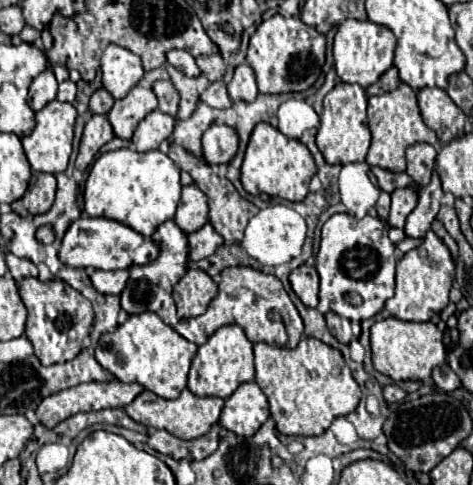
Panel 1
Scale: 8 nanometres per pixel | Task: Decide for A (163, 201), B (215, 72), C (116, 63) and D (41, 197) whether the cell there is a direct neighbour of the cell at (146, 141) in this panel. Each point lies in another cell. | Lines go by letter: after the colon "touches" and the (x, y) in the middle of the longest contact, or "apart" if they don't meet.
A: touches (143, 151)
B: apart
C: apart
D: apart

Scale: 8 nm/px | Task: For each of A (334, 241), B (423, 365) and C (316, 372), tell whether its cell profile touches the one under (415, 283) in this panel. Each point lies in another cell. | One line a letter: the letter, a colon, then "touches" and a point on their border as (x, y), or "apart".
A: touches (394, 284)
B: touches (407, 320)
C: apart

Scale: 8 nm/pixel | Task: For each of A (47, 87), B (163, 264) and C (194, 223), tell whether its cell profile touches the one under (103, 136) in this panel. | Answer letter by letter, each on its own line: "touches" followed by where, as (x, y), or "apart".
A: apart
B: apart
C: apart

